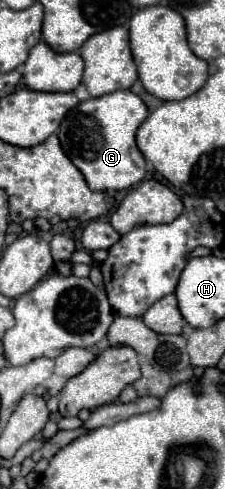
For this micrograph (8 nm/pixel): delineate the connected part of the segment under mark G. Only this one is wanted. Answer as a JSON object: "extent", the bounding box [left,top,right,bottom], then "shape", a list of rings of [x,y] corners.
{"extent":[58,89,148,191],"shape":[[[130,89],[114,91],[72,107],[60,129],[58,139],[66,157],[80,169],[86,183],[94,191],[128,190],[146,175],[146,161],[136,147],[136,129],[148,117],[148,107]]]}

